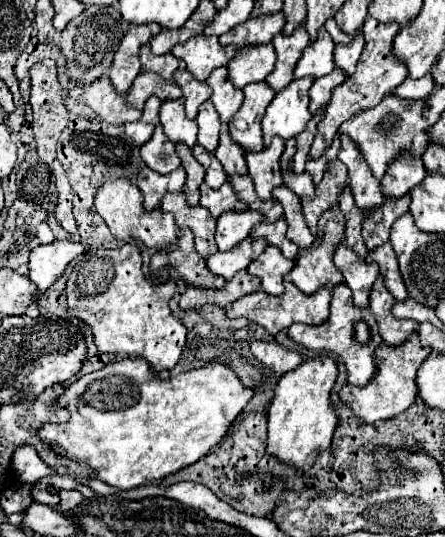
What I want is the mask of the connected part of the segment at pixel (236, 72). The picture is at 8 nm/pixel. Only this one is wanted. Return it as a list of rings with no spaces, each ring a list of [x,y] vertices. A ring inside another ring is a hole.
[[[272,43],[264,45],[244,45],[244,49],[236,51],[234,59],[228,63],[230,81],[242,89],[248,83],[264,81],[276,63],[276,53]]]

